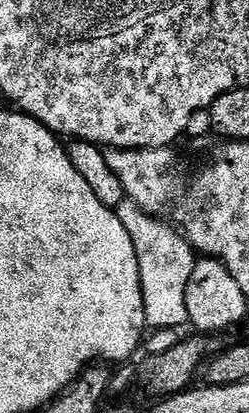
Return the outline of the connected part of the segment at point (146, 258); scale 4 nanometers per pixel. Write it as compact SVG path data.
M124 200L114 209L116 216L125 224L125 232L129 232L129 240L133 240L133 248L137 252L137 264L141 272L141 292L145 300L145 320L148 327L155 330L175 330L178 326L186 327L188 318L185 306L185 290L188 287L189 278L197 261L196 251L191 249L186 238L176 227L168 224L162 218L155 218L149 212L145 212L138 204L130 200Z

